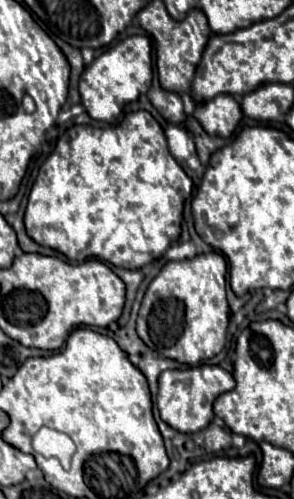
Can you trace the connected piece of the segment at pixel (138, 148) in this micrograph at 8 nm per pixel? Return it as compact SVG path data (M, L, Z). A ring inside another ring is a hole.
M149 112L125 114L119 124L107 128L73 126L39 168L29 192L25 230L37 244L53 248L73 262L99 258L117 268L139 270L161 258L169 244L181 236L183 197L190 198L193 187L193 180L171 156L163 128Z

